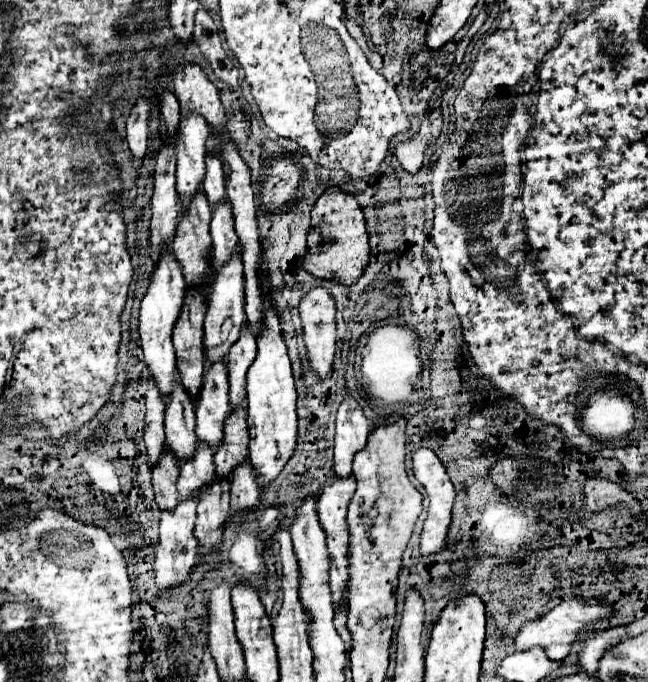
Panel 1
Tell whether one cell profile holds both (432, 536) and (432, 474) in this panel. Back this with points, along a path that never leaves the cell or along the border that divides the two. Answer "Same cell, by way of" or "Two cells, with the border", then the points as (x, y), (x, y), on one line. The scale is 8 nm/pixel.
Same cell, by way of (438, 505)

